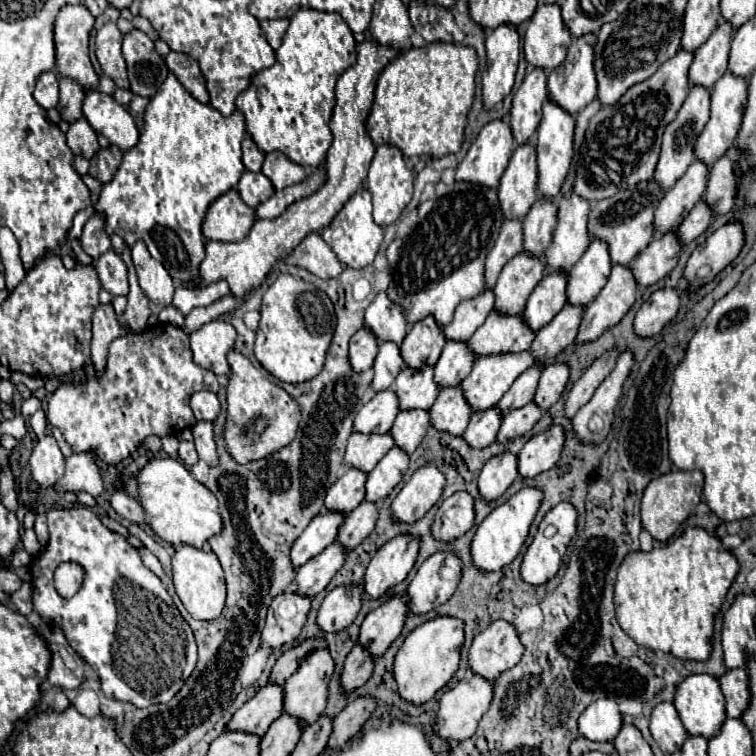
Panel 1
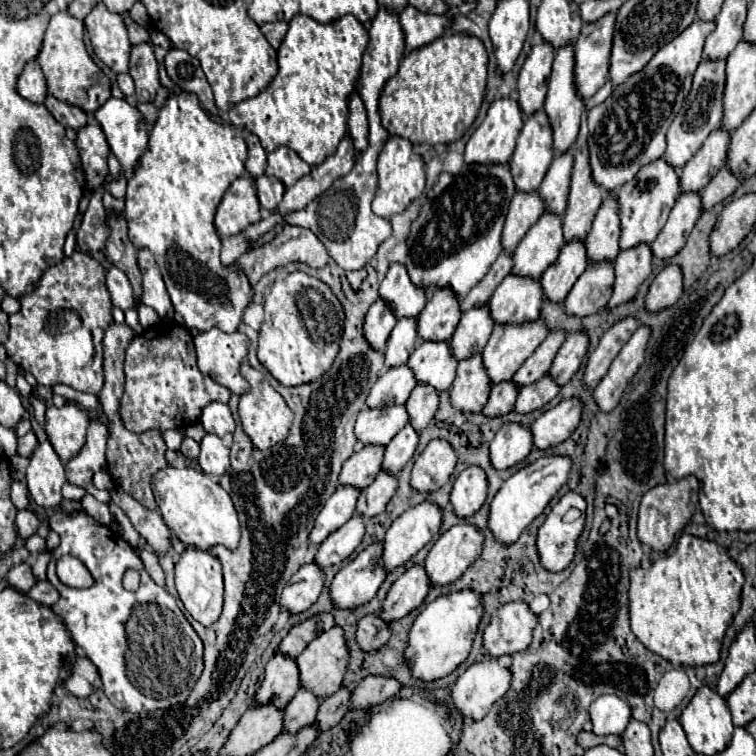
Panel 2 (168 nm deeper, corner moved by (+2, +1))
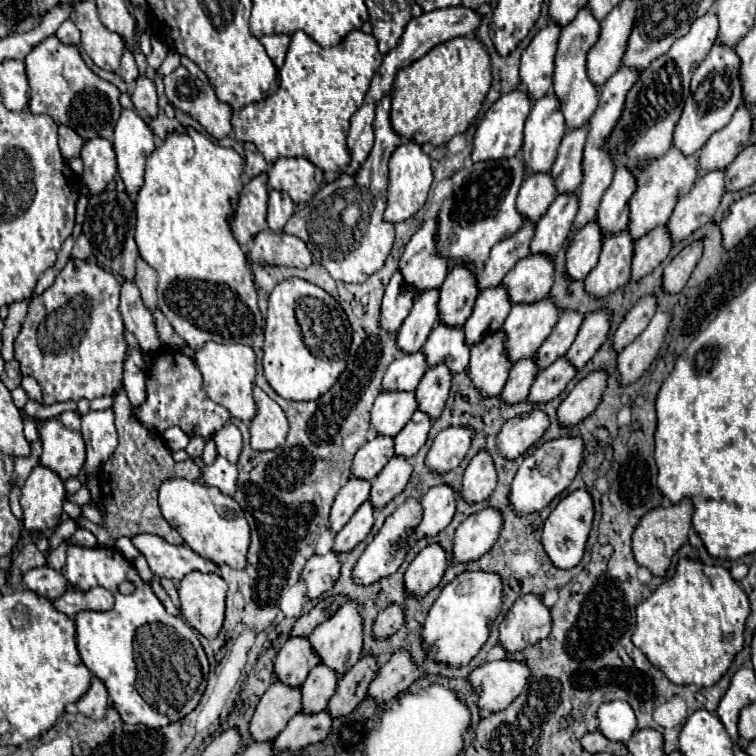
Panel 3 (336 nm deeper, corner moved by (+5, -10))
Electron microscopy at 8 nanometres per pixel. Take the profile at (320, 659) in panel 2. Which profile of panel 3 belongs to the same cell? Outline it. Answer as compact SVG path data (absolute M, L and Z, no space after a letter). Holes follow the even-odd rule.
M348 600L330 616L330 620L324 620L312 634L310 634L312 648L318 652L320 660L330 666L332 670L346 674L360 658L362 654L362 642L364 642L364 622L360 616L360 604L354 600Z

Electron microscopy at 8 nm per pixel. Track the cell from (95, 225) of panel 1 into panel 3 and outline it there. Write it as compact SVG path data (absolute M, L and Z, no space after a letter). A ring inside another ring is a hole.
M78 236L76 242L74 242L74 248L72 248L72 256L78 258L78 260L86 260L88 256L92 254L92 248L90 248L90 242L86 240L86 236Z

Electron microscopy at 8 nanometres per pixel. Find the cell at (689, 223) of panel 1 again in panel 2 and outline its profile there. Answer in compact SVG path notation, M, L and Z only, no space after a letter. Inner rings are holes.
M721 169L713 177L713 181L701 191L701 209L711 211L717 203L721 203L729 195L733 195L737 185L739 185L739 179L733 173L729 173L727 169Z

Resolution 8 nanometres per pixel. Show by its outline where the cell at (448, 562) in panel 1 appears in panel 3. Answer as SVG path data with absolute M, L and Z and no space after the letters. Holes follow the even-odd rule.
M492 506L470 514L456 530L454 558L458 562L470 562L484 556L496 542L502 524L502 512Z

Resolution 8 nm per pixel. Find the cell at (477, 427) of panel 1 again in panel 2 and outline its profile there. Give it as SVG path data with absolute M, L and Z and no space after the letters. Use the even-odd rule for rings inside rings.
M503 381L499 385L493 385L489 393L489 401L483 407L485 417L503 417L505 413L509 413L515 405L517 393L519 389L513 385L513 381Z

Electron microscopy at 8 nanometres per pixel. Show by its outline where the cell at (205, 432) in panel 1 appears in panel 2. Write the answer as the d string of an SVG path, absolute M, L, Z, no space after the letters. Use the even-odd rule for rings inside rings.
M207 433L201 439L199 465L211 477L221 477L229 469L229 449L223 445L223 441L217 435Z

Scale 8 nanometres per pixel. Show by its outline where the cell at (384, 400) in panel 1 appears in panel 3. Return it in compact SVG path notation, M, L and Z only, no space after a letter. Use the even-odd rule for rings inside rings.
M422 350L414 354L400 354L388 366L382 388L384 390L416 390L424 372L426 372L426 356L422 356Z

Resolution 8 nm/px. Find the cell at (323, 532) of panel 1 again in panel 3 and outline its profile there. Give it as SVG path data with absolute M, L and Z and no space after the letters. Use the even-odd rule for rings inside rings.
M352 476L346 486L342 486L342 490L338 492L334 506L332 506L332 514L330 514L330 528L340 532L344 528L344 524L350 520L350 516L360 508L362 502L368 500L370 496L370 480L362 480Z

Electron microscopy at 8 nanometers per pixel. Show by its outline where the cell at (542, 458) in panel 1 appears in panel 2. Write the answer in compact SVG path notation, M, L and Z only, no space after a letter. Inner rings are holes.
M577 399L561 401L557 407L545 411L533 425L533 447L545 451L553 445L563 443L575 431L581 419L581 403Z

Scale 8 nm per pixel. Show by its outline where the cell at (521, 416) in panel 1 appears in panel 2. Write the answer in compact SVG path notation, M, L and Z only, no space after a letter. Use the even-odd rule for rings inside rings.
M545 375L537 383L527 385L527 387L523 387L519 391L513 411L515 413L531 413L531 411L537 411L537 409L545 407L557 393L559 393L557 383L549 375Z

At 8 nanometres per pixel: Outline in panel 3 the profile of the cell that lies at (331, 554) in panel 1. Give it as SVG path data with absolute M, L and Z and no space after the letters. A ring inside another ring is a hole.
M366 500L356 512L354 516L348 520L348 524L336 534L334 540L334 550L338 554L342 552L350 552L358 542L362 542L366 538L366 534L370 532L374 524L374 506L370 504L370 500Z

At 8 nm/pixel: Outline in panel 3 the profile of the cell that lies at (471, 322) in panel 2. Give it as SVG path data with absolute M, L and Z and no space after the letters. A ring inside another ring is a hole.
M498 284L494 288L484 288L476 300L472 316L464 324L466 342L476 344L486 334L496 332L504 324L510 308L512 302L508 298L504 284Z

